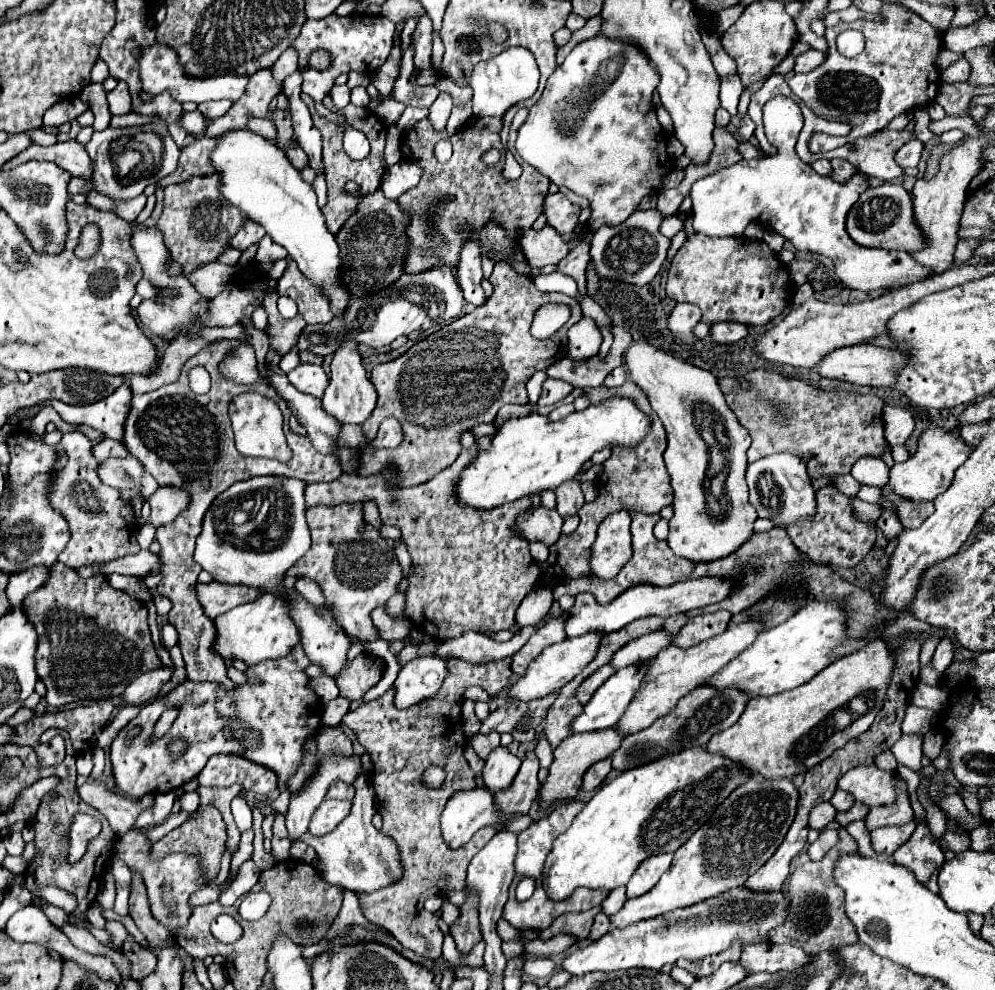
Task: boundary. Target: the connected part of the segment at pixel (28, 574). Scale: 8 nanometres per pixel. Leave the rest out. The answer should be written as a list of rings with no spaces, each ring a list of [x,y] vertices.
[[[33,566],[33,568],[27,568],[23,572],[15,572],[9,576],[9,584],[5,588],[5,594],[11,602],[13,608],[21,608],[23,604],[23,598],[37,590],[41,584],[45,584],[45,580],[49,580],[49,566]]]

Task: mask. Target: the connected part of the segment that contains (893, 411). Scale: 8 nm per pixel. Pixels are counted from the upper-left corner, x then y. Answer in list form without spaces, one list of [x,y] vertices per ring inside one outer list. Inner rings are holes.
[[[897,406],[883,408],[883,422],[885,422],[885,438],[889,446],[903,446],[915,428],[911,412]]]

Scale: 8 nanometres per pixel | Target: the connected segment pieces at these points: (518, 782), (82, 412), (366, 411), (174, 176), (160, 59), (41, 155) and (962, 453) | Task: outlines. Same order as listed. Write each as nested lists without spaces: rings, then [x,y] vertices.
[[[535,740],[531,742],[513,784],[507,790],[497,792],[493,796],[493,802],[497,804],[497,810],[501,812],[501,820],[509,820],[509,816],[517,816],[517,814],[527,814],[539,792],[539,780],[537,780],[539,760],[535,756],[533,746],[535,746]]]
[[[123,384],[111,396],[107,396],[107,398],[95,402],[95,404],[87,404],[87,406],[69,406],[65,402],[59,402],[59,400],[45,400],[43,404],[35,404],[25,418],[15,416],[15,418],[9,418],[7,424],[19,426],[25,420],[33,420],[43,406],[51,406],[51,408],[57,410],[57,414],[67,424],[89,426],[93,430],[103,432],[107,438],[123,444],[121,432],[125,428],[125,416],[129,414],[131,398],[133,398],[133,392],[131,392],[129,384]]]
[[[345,340],[333,354],[331,360],[331,378],[329,386],[323,396],[323,408],[335,416],[341,424],[363,424],[377,402],[377,392],[373,384],[369,382],[365,368],[361,364],[361,354],[359,354],[359,344],[355,340]]]
[[[199,138],[199,140],[189,142],[181,150],[177,170],[171,172],[169,176],[161,178],[157,184],[161,188],[165,188],[167,184],[185,182],[187,178],[193,178],[193,176],[209,176],[209,174],[215,174],[211,162],[209,162],[209,154],[215,148],[215,144],[217,144],[217,138]]]
[[[153,44],[151,48],[141,50],[139,70],[141,70],[141,82],[143,82],[145,92],[159,94],[163,90],[169,90],[177,102],[195,102],[195,104],[201,104],[207,100],[221,100],[221,98],[229,98],[235,102],[241,98],[241,94],[245,92],[245,86],[249,82],[249,78],[233,76],[233,74],[211,76],[211,78],[187,78],[181,72],[175,50],[169,46],[161,46],[161,44]]]
[[[67,140],[67,142],[57,142],[53,146],[37,146],[31,144],[23,154],[19,154],[17,158],[9,160],[9,164],[5,164],[3,170],[11,170],[17,164],[23,164],[27,160],[47,160],[47,162],[55,162],[59,164],[59,168],[67,170],[71,176],[83,178],[83,180],[91,180],[91,160],[85,152],[85,146],[81,146],[77,140]]]
[[[931,426],[925,430],[919,438],[919,448],[917,452],[903,463],[895,463],[890,469],[889,482],[887,486],[897,492],[897,496],[905,500],[917,500],[917,502],[931,502],[935,500],[949,484],[953,482],[953,472],[957,466],[961,466],[971,454],[971,446],[967,446],[963,440],[957,440],[951,432]]]

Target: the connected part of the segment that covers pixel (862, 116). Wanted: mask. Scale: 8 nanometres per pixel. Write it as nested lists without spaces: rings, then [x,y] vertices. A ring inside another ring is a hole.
[[[883,4],[881,14],[887,18],[885,22],[841,22],[835,28],[825,30],[829,48],[823,64],[809,74],[795,74],[789,80],[793,94],[801,98],[817,116],[835,122],[847,122],[851,126],[849,136],[853,136],[853,140],[875,134],[883,130],[895,116],[933,100],[940,87],[940,72],[935,68],[935,58],[941,50],[939,32],[915,12],[903,10],[895,4]],[[847,28],[859,30],[865,36],[865,50],[855,58],[845,58],[835,48],[837,34]]]

